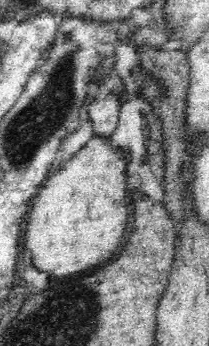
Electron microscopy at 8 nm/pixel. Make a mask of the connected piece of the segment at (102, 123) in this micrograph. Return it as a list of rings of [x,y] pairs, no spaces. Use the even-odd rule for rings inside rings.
[[[125,88],[116,89],[103,99],[91,98],[89,115],[94,133],[53,175],[42,184],[31,203],[25,245],[31,249],[39,269],[61,277],[87,271],[107,261],[119,249],[127,229],[127,167],[131,163],[128,147],[112,145],[110,134],[118,124],[121,104],[126,100]]]

